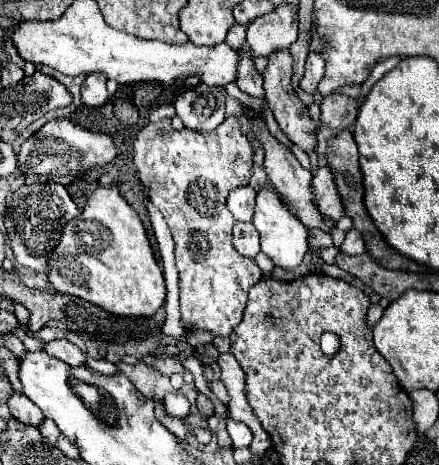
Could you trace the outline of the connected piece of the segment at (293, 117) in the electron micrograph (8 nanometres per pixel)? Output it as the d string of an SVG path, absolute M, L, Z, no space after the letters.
M274 54L268 58L268 66L264 72L264 90L270 110L274 112L274 118L282 132L290 138L292 144L302 148L306 154L314 152L316 148L316 124L308 116L308 108L298 100L296 92L292 90L292 56L290 54Z

